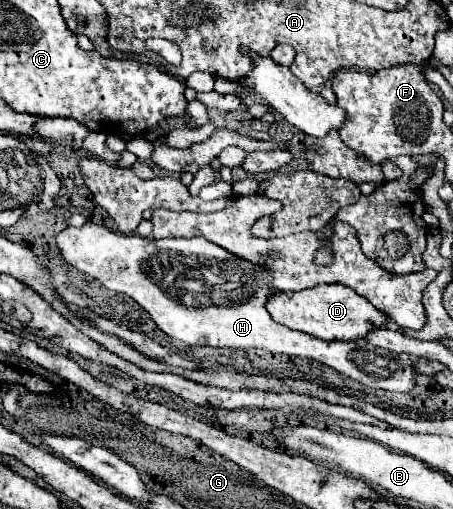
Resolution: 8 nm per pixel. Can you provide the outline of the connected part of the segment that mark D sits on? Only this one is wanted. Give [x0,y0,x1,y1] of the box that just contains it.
[265,284,385,340]

